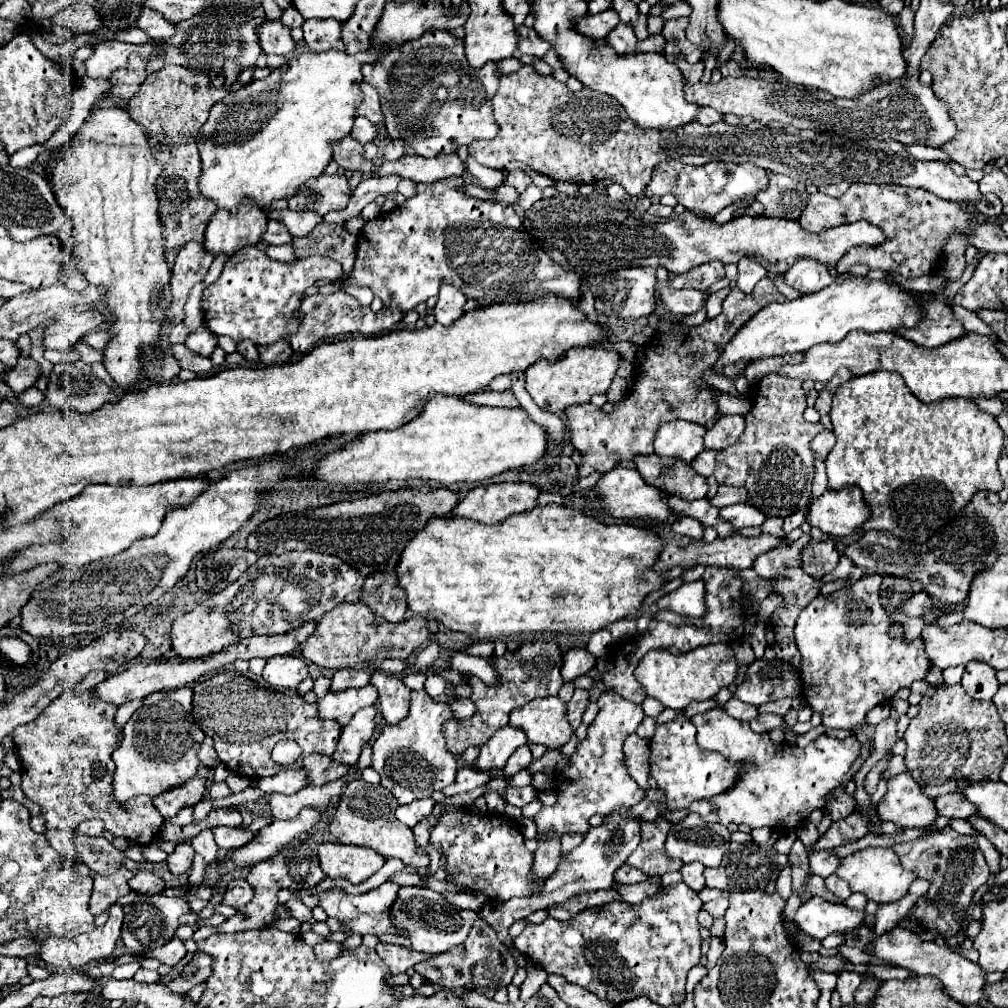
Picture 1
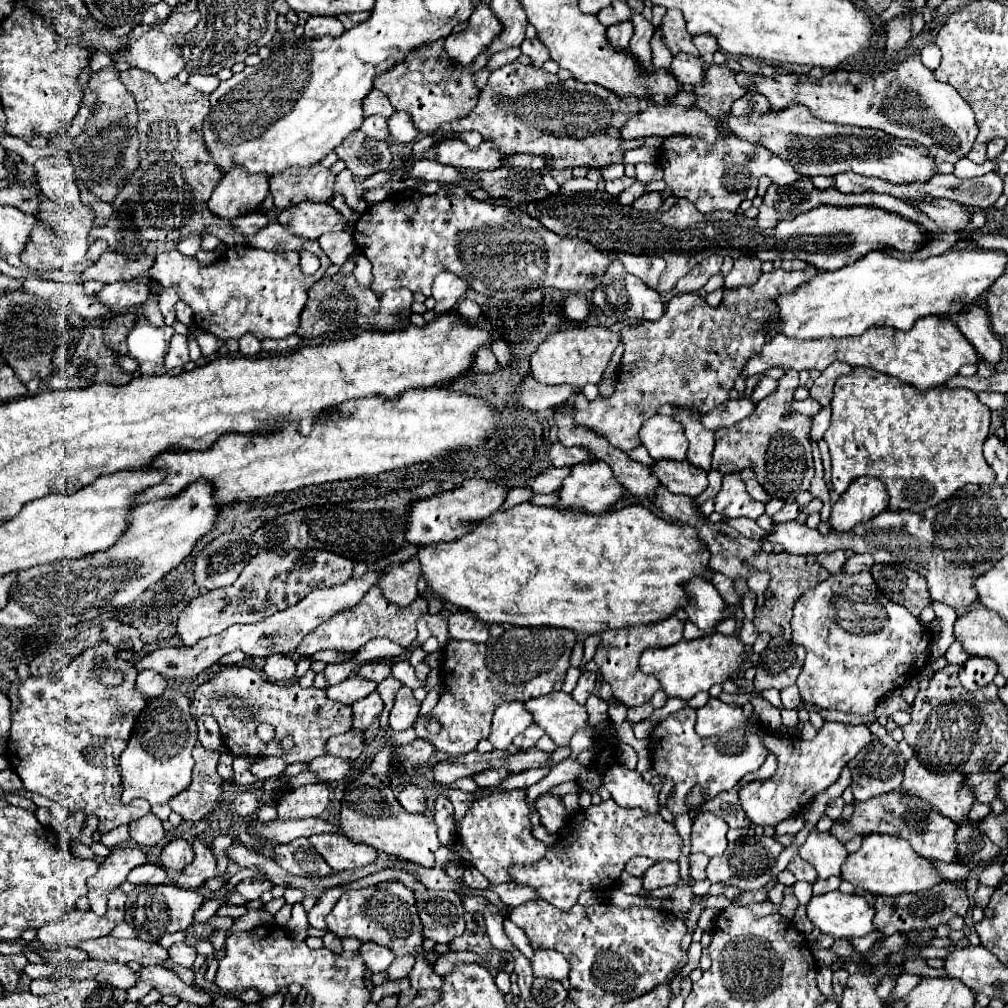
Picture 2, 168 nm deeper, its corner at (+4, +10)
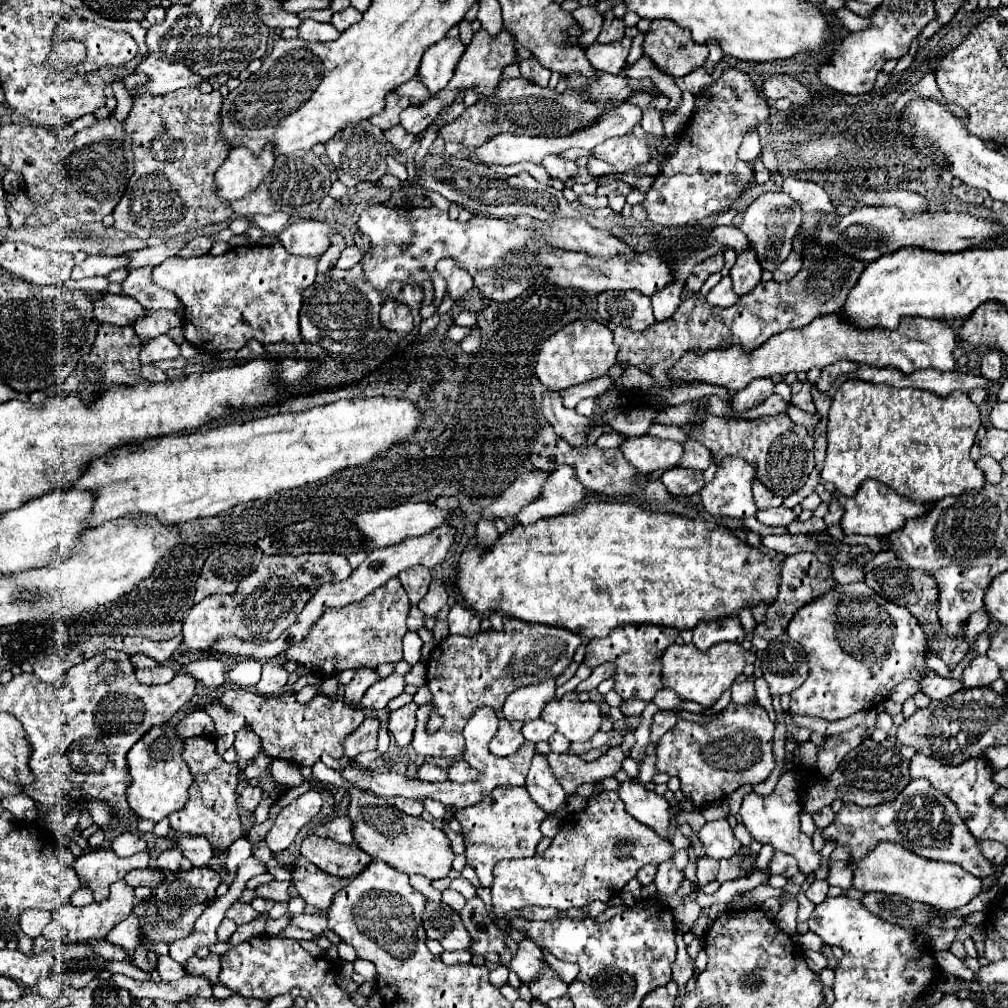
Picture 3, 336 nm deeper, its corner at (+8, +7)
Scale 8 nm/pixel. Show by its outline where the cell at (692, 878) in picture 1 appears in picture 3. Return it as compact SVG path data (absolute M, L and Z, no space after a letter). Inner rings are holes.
M701 857L697 861L697 881L699 885L707 885L711 881L715 881L715 875L719 871L719 863L711 857Z

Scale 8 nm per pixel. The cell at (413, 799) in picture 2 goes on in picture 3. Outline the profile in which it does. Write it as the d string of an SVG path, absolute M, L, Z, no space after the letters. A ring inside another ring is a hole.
M395 797L395 807L407 815L419 817L423 813L423 805L421 801L413 801L413 799L405 799L405 797Z

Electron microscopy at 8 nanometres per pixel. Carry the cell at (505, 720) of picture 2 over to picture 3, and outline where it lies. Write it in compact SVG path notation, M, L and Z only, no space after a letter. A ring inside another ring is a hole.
M555 679L517 689L507 697L507 701L501 709L501 715L503 715L503 719L507 719L511 723L533 721L539 717L543 705L547 701L551 701L553 697L555 697Z

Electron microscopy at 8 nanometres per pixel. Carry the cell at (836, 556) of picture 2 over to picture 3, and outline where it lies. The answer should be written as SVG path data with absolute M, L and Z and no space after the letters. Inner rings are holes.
M831 563L831 573L839 585L863 581L863 569L859 565L843 565L843 563Z

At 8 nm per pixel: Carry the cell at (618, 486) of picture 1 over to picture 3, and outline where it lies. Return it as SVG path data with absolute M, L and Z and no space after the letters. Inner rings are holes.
M561 465L561 469L551 473L541 497L517 513L517 521L521 525L529 525L537 519L571 513L585 499L585 493L587 489L577 479L577 471L569 465Z

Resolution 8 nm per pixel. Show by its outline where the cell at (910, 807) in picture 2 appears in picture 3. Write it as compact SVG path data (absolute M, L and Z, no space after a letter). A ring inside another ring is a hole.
M925 779L911 781L891 803L881 803L875 807L859 807L853 803L845 803L845 807L835 815L835 821L829 827L821 829L821 832L825 840L833 839L839 845L849 845L855 861L861 861L867 851L871 851L881 839L885 839L899 843L925 859L957 863L967 873L979 879L985 879L995 873L993 863L981 855L975 837L961 821L955 803L947 795L935 791Z

